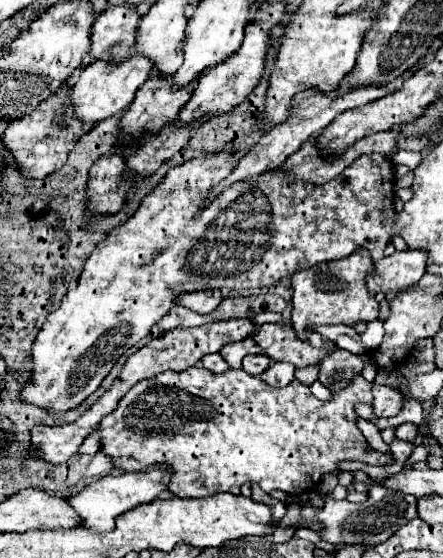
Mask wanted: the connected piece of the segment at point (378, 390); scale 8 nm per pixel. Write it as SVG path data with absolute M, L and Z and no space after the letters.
M373 384L373 418L391 418L401 410L401 396L387 386Z

